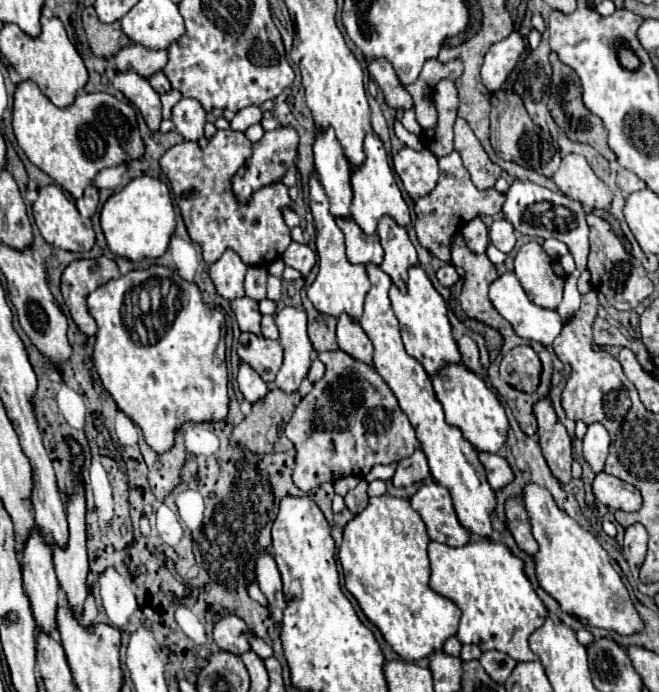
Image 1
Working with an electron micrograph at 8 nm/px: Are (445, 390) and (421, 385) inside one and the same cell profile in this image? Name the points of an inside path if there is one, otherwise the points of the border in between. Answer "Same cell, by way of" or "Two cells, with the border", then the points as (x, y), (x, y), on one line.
Two cells, with the border (431, 376), (436, 397), (442, 404), (446, 421), (450, 425), (458, 427), (462, 431), (462, 435), (477, 451)

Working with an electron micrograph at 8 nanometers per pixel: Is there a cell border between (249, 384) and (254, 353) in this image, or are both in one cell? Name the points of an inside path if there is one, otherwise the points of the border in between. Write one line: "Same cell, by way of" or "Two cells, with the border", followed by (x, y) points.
Two cells, with the border (241, 362), (248, 363), (250, 367), (253, 367), (262, 376), (262, 379), (264, 379), (264, 381), (266, 381), (266, 383), (271, 387)

